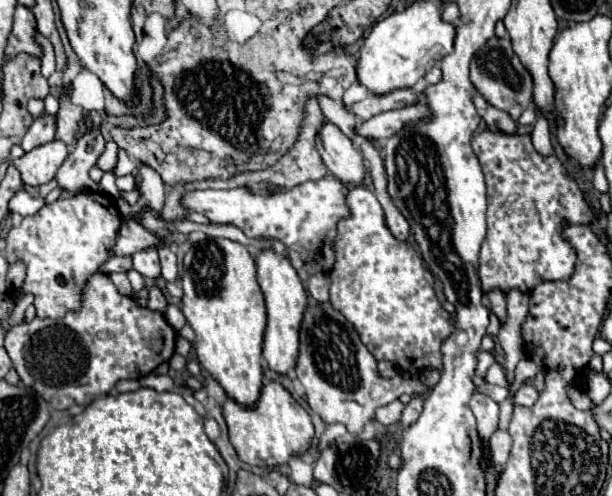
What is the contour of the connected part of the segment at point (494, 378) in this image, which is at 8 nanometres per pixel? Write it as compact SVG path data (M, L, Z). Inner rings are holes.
M492 364L492 366L488 368L484 380L490 382L490 384L496 384L496 386L508 386L508 382L506 382L506 378L504 378L504 372L502 372L500 364Z

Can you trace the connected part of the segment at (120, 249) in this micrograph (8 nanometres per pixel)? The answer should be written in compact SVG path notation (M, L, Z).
M136 218L122 220L116 242L112 246L112 256L130 256L136 250L144 250L148 246L156 246L154 234L144 230Z

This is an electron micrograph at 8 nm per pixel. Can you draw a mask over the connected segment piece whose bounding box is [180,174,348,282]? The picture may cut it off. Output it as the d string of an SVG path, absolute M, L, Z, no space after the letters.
M332 174L316 180L304 182L292 190L280 190L272 196L256 196L250 194L248 188L234 190L190 190L182 196L182 204L188 210L204 214L212 224L234 224L242 228L248 236L272 236L286 244L288 258L296 268L298 276L306 282L316 270L312 268L314 256L320 254L326 242L336 238L336 224L340 218L348 216L348 208L344 204L348 188L332 178Z

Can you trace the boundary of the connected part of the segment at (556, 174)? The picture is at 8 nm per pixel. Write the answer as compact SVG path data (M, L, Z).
M484 130L474 134L472 150L480 160L482 172L486 176L488 186L488 232L480 248L480 282L482 290L500 288L502 292L510 288L518 288L522 292L530 292L536 284L544 280L566 280L576 262L576 252L572 246L560 236L560 222L566 220L570 224L590 224L592 210L584 200L578 184L566 174L566 168L556 156L540 156L530 142L530 136L516 136L504 132Z

